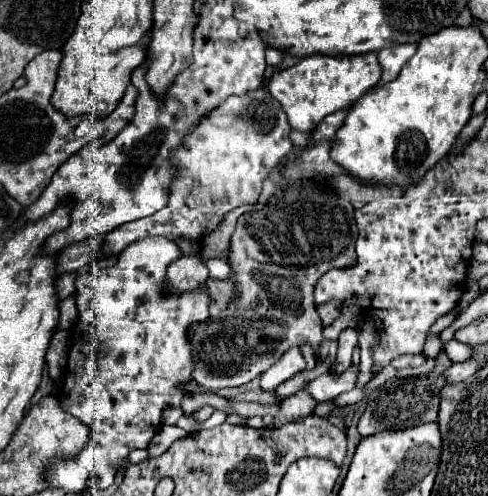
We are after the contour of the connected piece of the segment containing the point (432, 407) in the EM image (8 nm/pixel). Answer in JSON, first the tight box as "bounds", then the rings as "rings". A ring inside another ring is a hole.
{"bounds":[358,374,446,436],"rings":[[[428,374],[428,376],[406,376],[396,378],[392,382],[382,384],[368,396],[368,406],[360,416],[358,432],[362,436],[370,436],[382,430],[400,430],[400,428],[414,428],[424,422],[434,422],[440,410],[440,390],[446,384],[444,374]]]}

